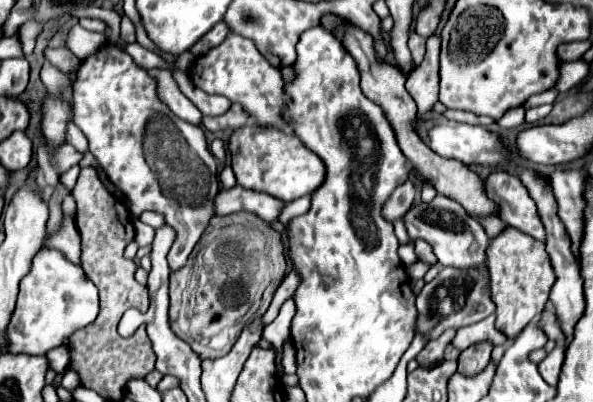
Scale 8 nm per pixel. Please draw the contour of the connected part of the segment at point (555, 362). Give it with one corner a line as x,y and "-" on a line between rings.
555,346
553,352
549,352
545,356
545,360
539,362
539,374
543,376
543,380
549,386
557,386
557,378
563,366
563,358
565,358
565,346

